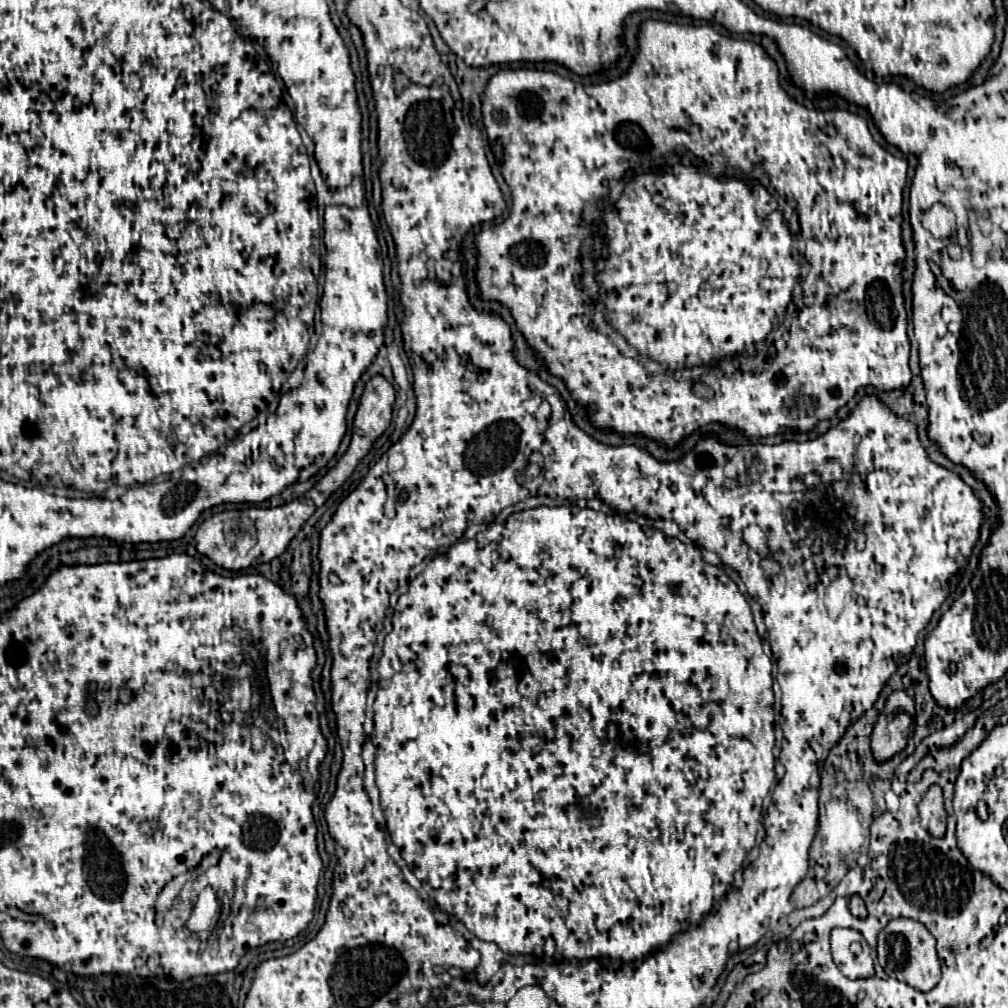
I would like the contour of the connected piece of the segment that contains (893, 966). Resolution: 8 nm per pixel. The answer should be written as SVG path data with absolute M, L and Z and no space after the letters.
M895 918L891 920L877 938L877 954L879 954L879 964L889 976L895 976L901 982L907 982L909 986L917 990L931 990L937 980L941 978L939 970L939 958L935 952L935 938L931 932L917 920L911 918Z

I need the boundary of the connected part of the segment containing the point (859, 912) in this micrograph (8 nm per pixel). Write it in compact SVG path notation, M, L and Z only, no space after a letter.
M853 894L853 896L849 898L849 910L851 910L853 916L859 916L859 918L865 918L865 916L867 916L865 902L863 902L861 896L857 896L857 894Z

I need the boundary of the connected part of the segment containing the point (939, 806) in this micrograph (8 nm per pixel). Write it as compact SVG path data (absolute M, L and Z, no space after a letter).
M933 784L923 800L919 802L919 814L921 814L921 824L929 830L931 836L943 836L945 834L945 806L943 806L943 794L937 784Z

